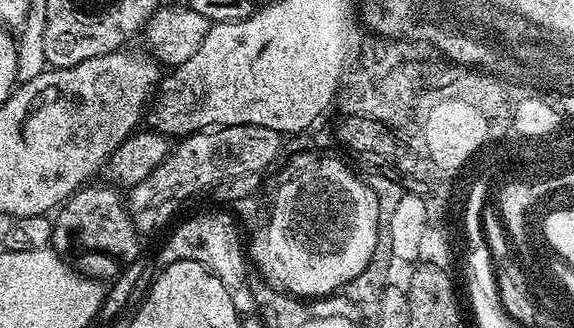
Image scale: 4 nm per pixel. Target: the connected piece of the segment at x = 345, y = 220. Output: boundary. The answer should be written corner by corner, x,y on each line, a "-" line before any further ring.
305,150
305,162
309,162
309,166
297,166
295,170
284,170
283,180
285,184
279,190
279,198
271,198
271,200
279,200
279,202
271,202
270,210
275,214
273,216
273,224
271,224
271,232
275,232
275,244
279,244
279,256
285,256
285,284
289,286
289,293
294,296
304,296
307,298
326,297
336,293
339,289
345,287
352,282
357,275
360,275
372,260
378,238
381,235
380,210
378,208
378,198
374,194
372,185
363,182
349,167
348,163
343,160
333,162
327,158
321,158
318,151

